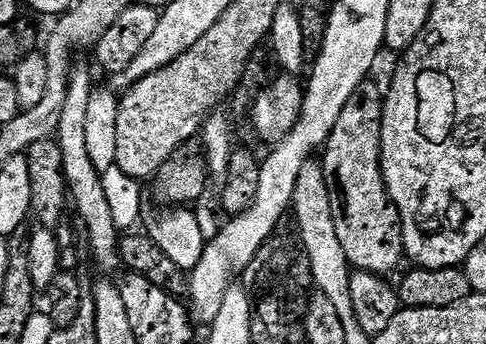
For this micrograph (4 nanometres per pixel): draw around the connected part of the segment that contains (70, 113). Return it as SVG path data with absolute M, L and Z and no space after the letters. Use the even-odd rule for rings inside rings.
M76 64L71 70L68 79L68 95L65 107L61 108L61 121L57 132L57 140L61 147L61 159L63 170L67 180L67 188L73 198L73 207L79 211L79 217L87 228L87 241L91 244L91 257L103 269L111 269L120 264L119 238L120 230L114 225L112 212L109 209L108 200L102 186L100 173L93 167L93 161L89 159L89 151L85 144L85 122L89 99L93 92L91 85L91 69L87 65Z

